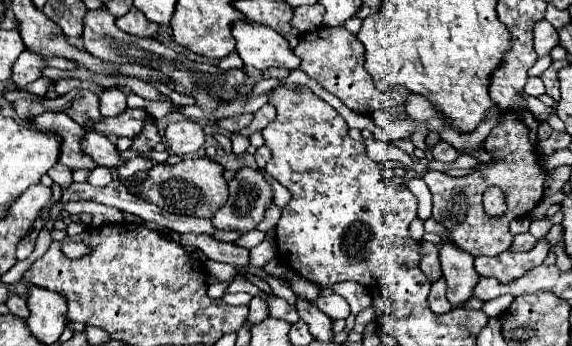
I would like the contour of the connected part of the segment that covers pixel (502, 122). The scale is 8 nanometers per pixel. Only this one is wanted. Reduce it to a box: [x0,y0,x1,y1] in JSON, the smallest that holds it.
[424,111,546,257]

